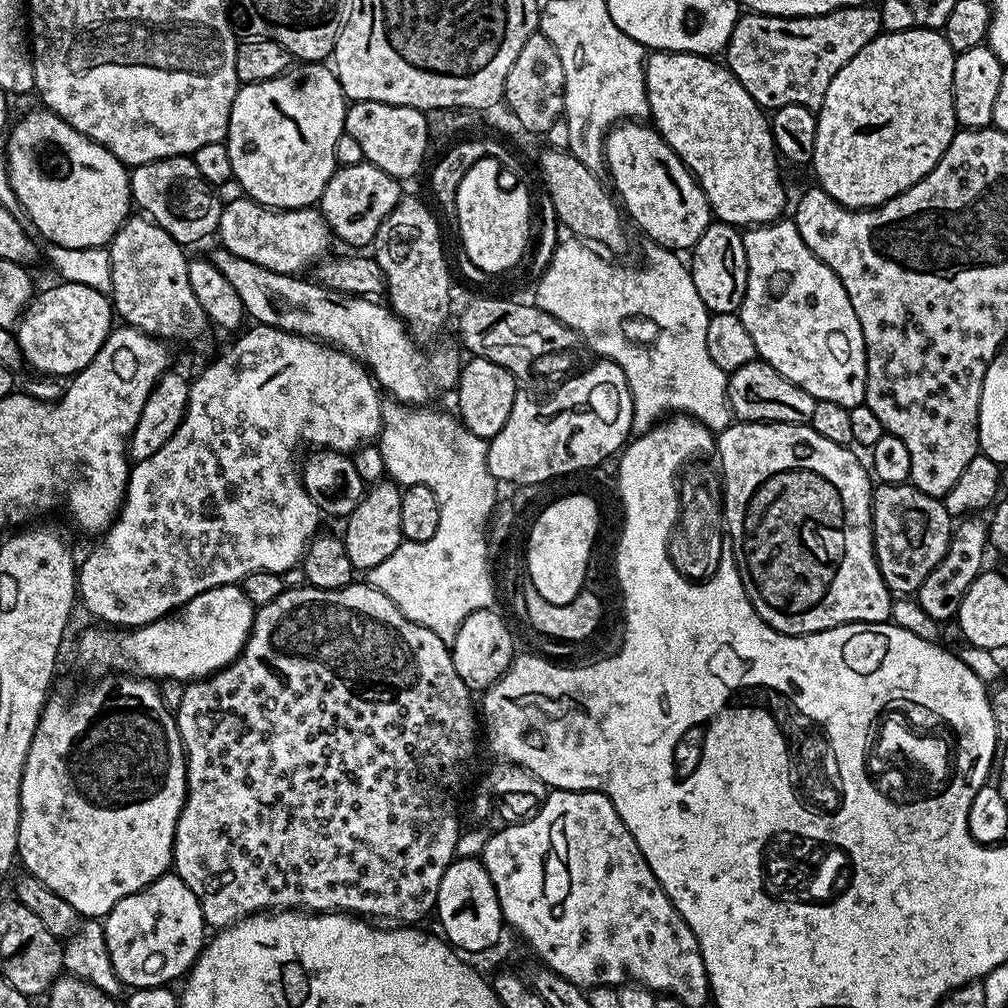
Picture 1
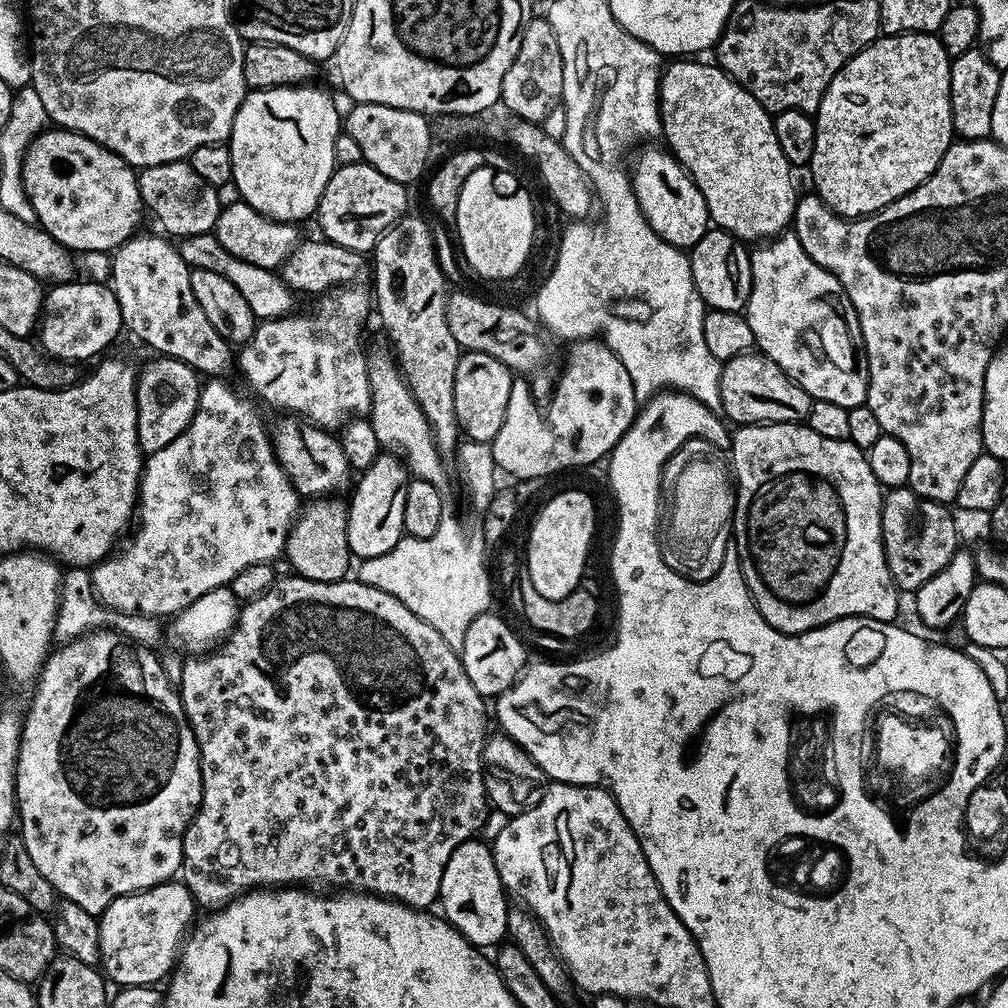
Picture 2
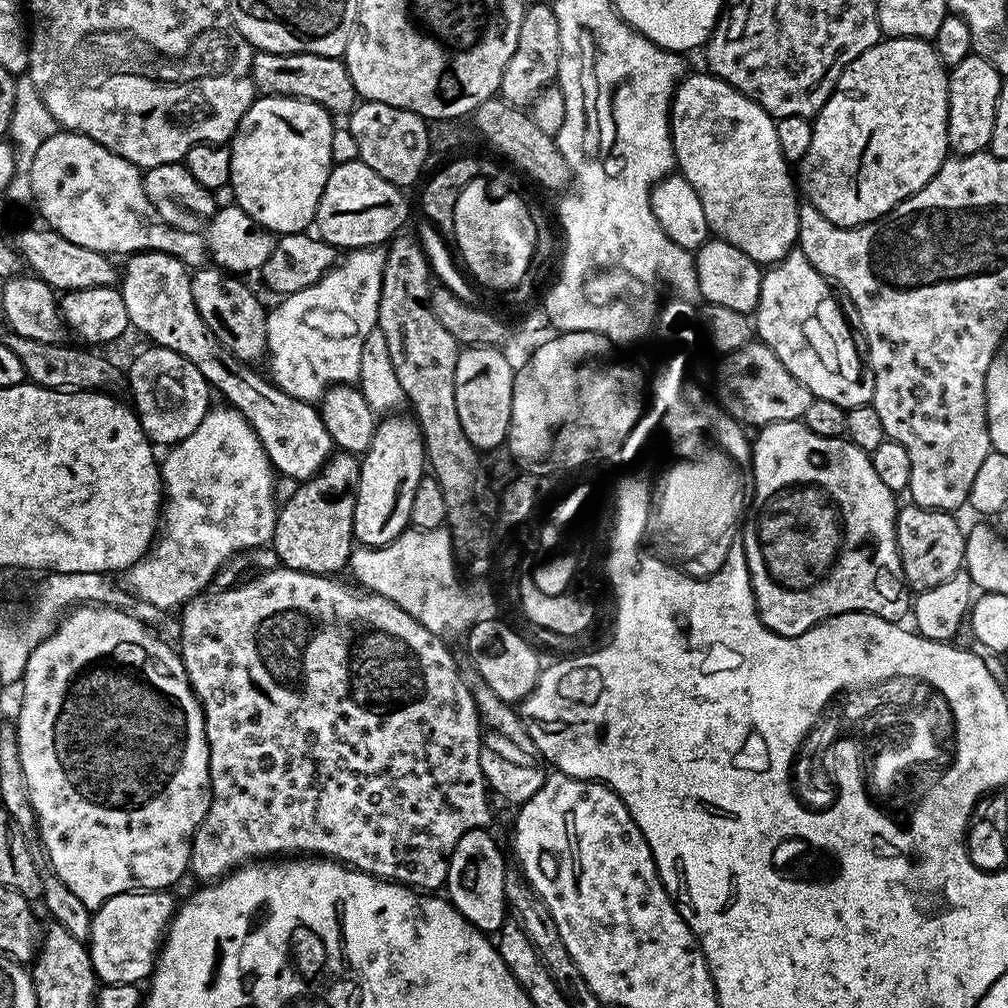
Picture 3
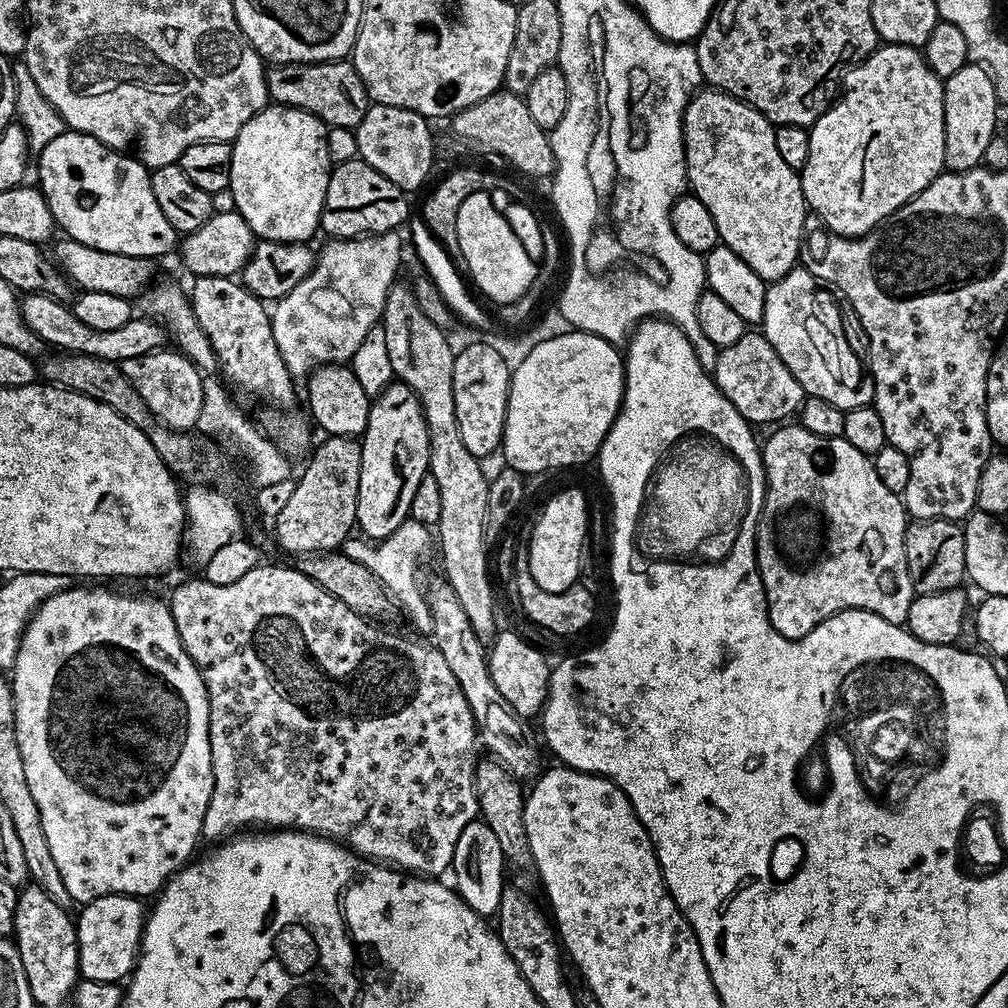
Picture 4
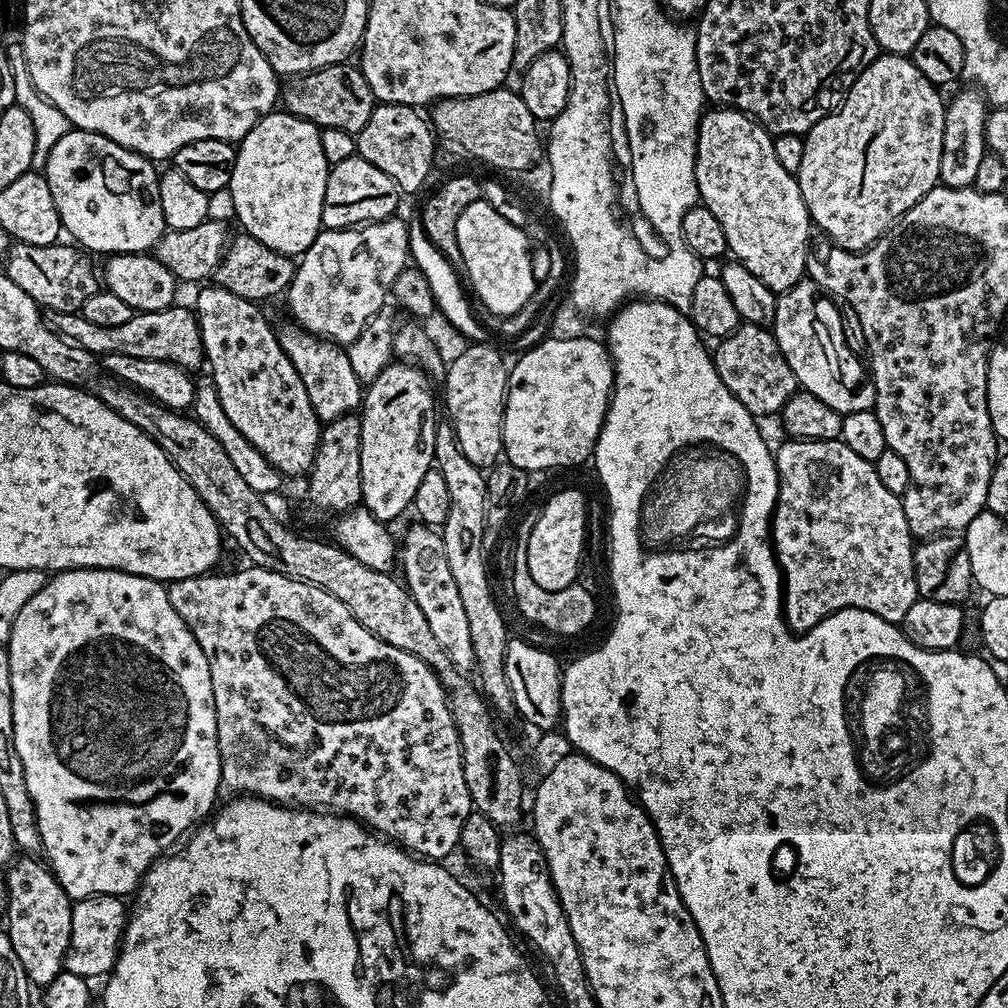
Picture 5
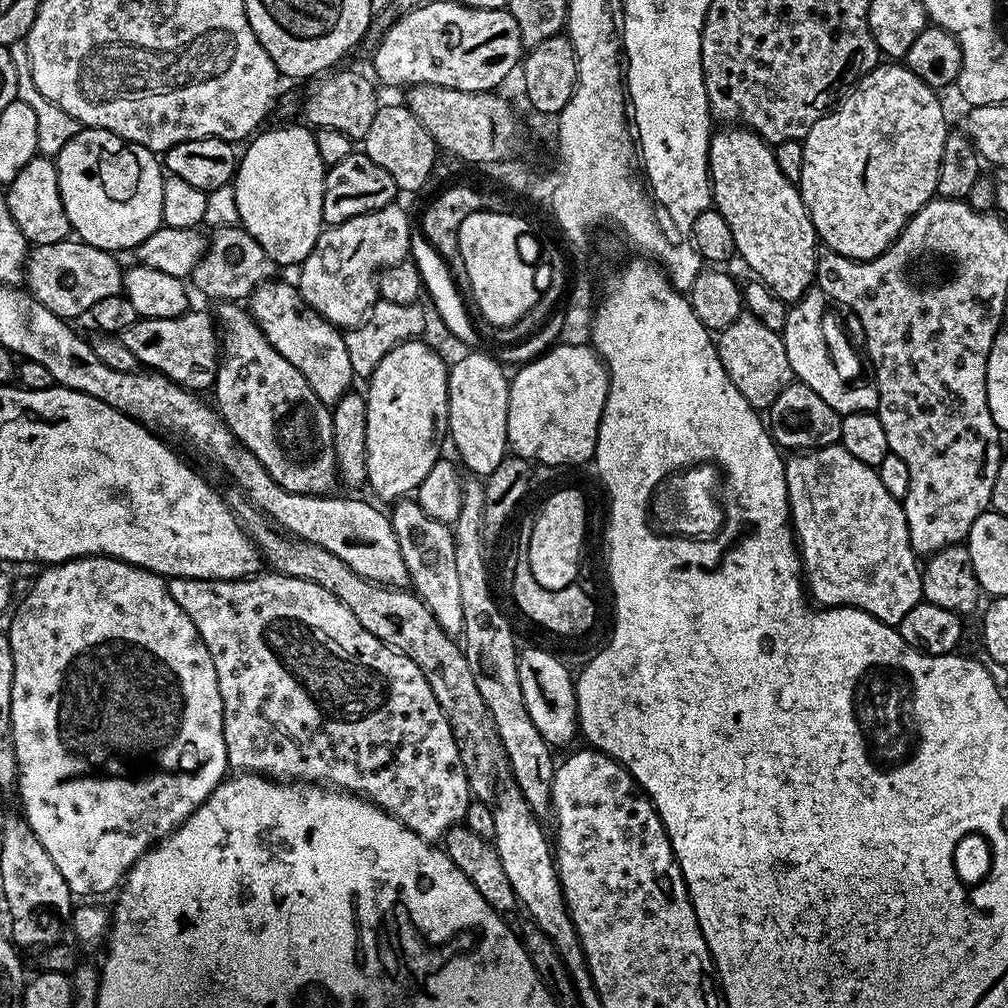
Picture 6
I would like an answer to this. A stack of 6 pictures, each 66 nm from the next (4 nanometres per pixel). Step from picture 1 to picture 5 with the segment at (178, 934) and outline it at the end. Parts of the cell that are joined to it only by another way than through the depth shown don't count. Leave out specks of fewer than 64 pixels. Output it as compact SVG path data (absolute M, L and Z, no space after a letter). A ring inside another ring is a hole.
M94 895L77 900L72 906L73 931L71 944L64 956L63 971L78 974L87 980L105 977L111 973L119 956L120 942L123 940L124 927L127 924L127 907L121 897L112 895Z

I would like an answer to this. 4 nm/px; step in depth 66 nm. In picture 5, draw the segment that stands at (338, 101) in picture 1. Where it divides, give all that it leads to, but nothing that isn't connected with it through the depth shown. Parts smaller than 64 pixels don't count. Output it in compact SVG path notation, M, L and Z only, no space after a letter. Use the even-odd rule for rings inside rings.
M273 110L263 116L236 148L234 170L227 188L234 198L236 220L245 233L280 255L299 257L322 230L322 202L326 198L326 178L330 165L322 154L320 129L287 110Z

